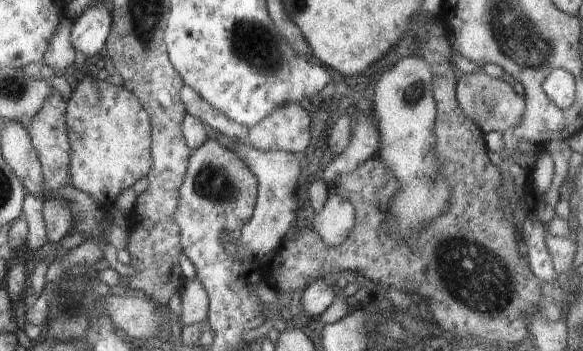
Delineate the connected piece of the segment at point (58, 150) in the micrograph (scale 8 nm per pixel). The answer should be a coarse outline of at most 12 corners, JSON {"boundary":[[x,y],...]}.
{"boundary":[[52,97],[27,127],[45,191],[68,175],[66,102]]}

